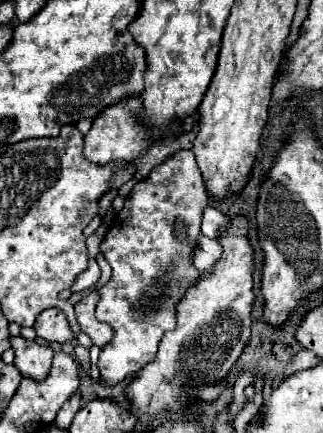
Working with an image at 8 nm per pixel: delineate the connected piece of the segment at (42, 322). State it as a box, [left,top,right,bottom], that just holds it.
[34,309,74,343]

